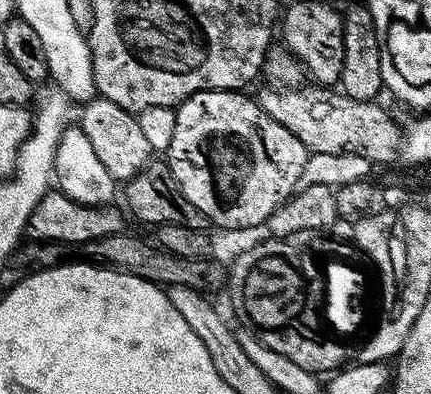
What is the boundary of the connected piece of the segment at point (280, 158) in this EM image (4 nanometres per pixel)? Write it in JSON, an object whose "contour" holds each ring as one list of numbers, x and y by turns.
{"contour":[[199,91,185,99,179,107,175,108,176,124,174,125,174,137,170,141,166,152,166,162,172,170,171,179,180,188,180,191,186,197,186,201,190,201,190,205,194,205,194,209,198,209,198,213,205,215,213,228,243,229,247,226,267,223,270,216,280,208,280,204,287,203,297,190,302,177,302,165,306,165,310,154,302,145,302,141,298,141,298,137,294,137,294,133,290,133,290,129,278,125,278,121,274,121,274,117,267,115,251,94,244,94,248,93,241,93,240,91]]}

